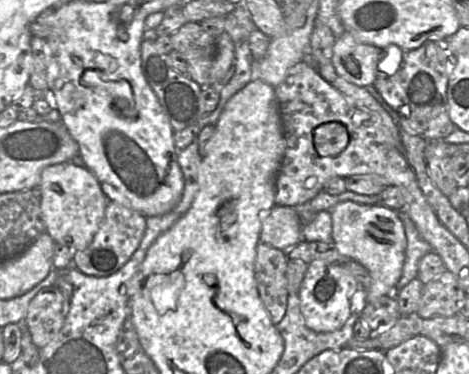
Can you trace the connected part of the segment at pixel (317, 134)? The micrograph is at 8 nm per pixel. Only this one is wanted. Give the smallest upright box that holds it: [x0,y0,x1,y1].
[314,122,348,157]

